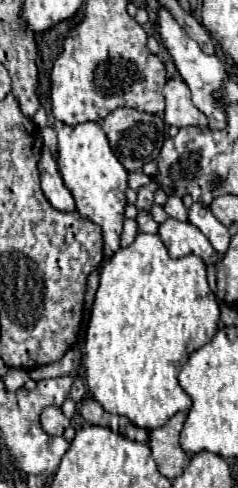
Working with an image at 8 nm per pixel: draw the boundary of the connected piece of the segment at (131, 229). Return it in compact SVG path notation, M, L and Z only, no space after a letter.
M126 218L124 220L124 230L122 230L122 236L120 236L120 244L122 246L130 246L134 242L136 234L138 234L138 222Z

